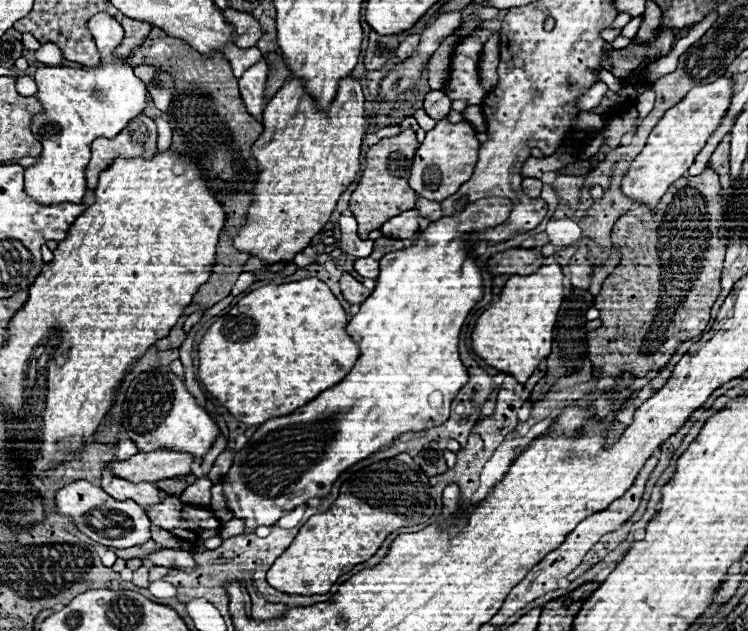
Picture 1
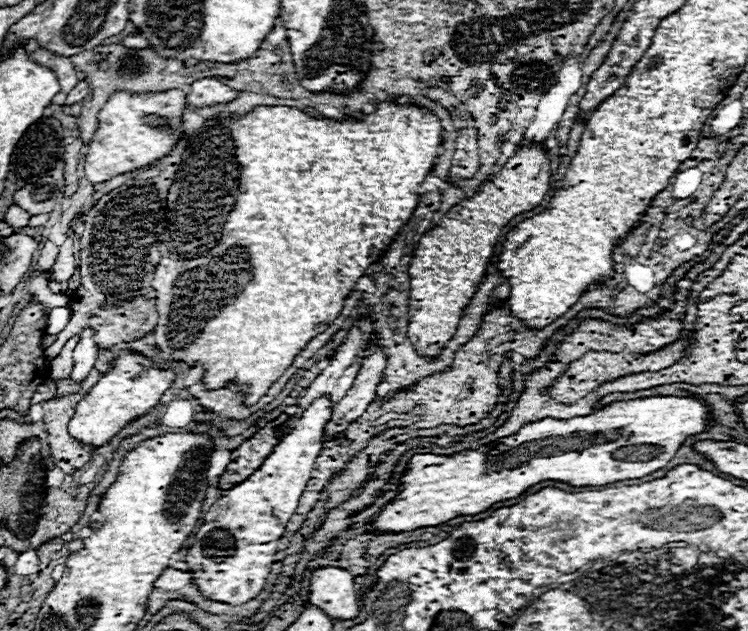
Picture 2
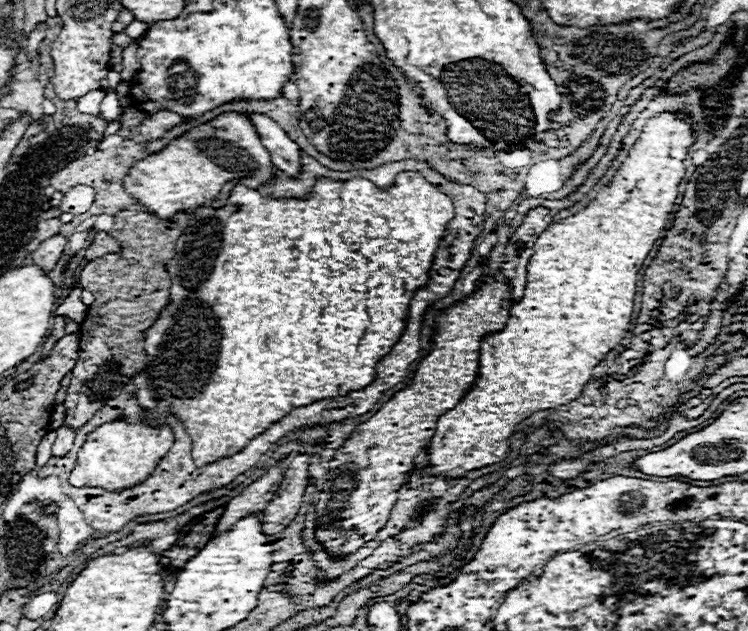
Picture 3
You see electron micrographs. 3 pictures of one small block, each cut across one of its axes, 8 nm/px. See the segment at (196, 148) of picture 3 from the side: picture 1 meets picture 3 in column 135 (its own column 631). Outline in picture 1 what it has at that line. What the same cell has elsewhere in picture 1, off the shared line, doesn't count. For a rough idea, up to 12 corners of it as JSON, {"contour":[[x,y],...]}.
{"contour":[[732,78],[692,88],[622,180],[658,204],[720,126]]}

